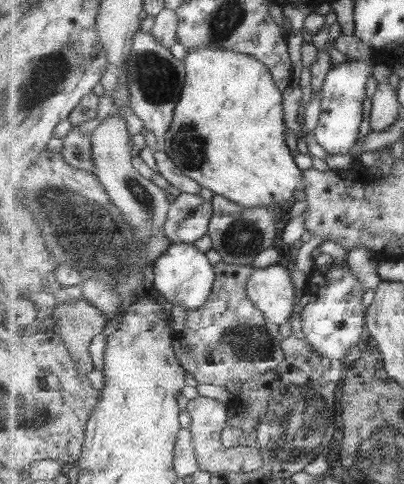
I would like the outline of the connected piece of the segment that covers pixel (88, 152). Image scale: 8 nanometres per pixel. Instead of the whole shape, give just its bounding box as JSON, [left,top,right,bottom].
[62,126,96,174]

